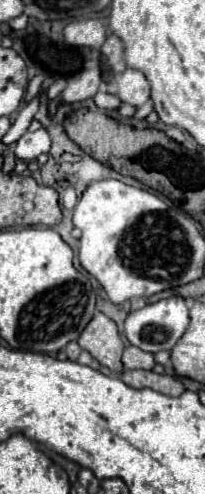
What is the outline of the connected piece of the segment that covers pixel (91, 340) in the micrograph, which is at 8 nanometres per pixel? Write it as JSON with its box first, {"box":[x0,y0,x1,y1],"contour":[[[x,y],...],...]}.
{"box":[77,313,123,373],"contour":[[[95,313],[95,317],[79,335],[77,343],[81,349],[89,351],[101,365],[109,367],[115,373],[123,371],[123,363],[121,363],[123,341],[115,321],[109,319],[107,315]]]}

